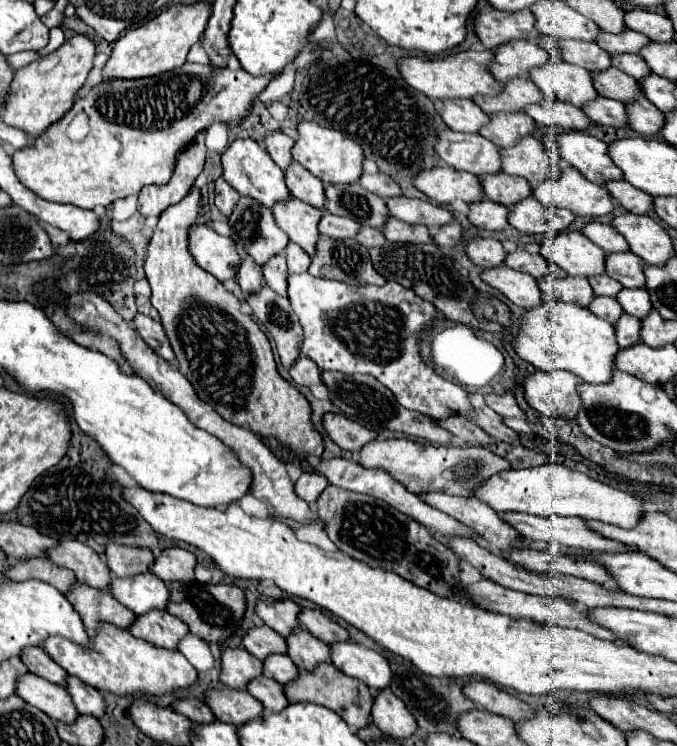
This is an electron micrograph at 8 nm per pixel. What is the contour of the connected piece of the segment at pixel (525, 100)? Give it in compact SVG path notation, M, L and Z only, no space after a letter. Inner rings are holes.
M514 78L508 84L504 84L502 94L498 96L476 96L474 102L486 112L486 114L496 114L496 112L524 112L526 106L530 104L540 104L544 102L542 90L530 82L530 78Z

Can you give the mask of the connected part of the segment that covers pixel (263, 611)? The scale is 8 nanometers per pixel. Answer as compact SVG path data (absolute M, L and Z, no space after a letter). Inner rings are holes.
M260 600L256 606L256 614L264 620L266 626L276 630L280 636L288 638L296 628L300 628L300 606L292 600Z

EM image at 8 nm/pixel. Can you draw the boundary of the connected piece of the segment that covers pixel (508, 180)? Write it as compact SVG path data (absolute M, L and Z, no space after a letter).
M488 174L482 176L482 186L486 196L492 202L504 204L506 208L514 206L514 202L520 202L522 198L532 196L532 186L526 178L520 176L508 176L508 174Z

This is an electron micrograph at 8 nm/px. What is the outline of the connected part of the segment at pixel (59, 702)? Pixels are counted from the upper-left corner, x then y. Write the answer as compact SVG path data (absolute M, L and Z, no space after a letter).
M34 674L18 678L18 696L58 722L76 722L76 718L80 716L80 712L76 710L74 702L62 686L54 686L48 680L38 678Z

